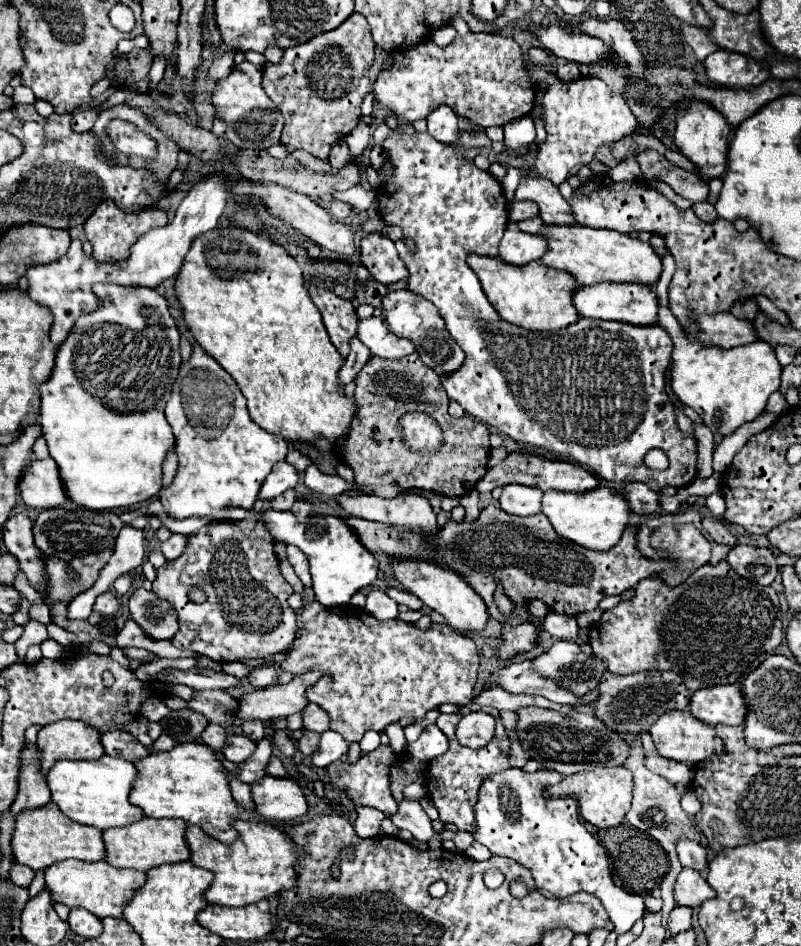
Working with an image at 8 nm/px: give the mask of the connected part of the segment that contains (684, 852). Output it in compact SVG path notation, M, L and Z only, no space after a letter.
M690 839L678 841L676 851L678 851L678 859L684 867L690 867L696 871L704 871L708 867L706 849L698 841L690 841Z

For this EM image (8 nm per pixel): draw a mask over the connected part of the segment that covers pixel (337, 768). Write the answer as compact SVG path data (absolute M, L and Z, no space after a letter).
M380 745L376 751L362 755L362 759L354 765L348 765L344 761L332 763L328 767L330 779L336 787L346 787L346 795L348 799L352 799L356 805L368 805L374 807L386 815L396 813L398 805L390 795L390 767L398 763L398 755L392 751L390 745Z

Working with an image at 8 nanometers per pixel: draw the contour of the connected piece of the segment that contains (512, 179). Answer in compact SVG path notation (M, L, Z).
M508 169L508 173L504 175L502 187L504 187L504 193L506 193L506 199L508 199L508 201L512 201L514 191L516 191L516 187L518 187L518 183L520 183L520 177L522 177L522 175L520 175L516 169Z

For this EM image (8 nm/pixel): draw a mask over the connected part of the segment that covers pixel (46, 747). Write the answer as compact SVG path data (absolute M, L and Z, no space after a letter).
M62 719L50 723L38 733L44 775L58 759L98 759L104 755L98 729L84 721Z

